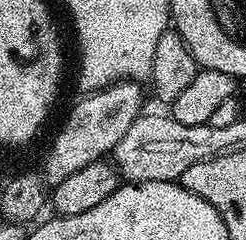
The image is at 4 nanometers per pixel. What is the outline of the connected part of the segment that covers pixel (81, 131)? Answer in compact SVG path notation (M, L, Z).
M125 81L123 83L111 83L109 87L102 87L99 91L85 94L85 99L80 99L72 107L72 112L64 119L60 132L52 139L52 148L44 159L43 174L49 184L55 185L58 181L66 181L70 173L78 173L78 169L86 169L86 165L101 162L115 147L118 141L122 141L126 129L134 125L134 121L142 114L140 107L144 103L144 95L140 92L141 84L136 81Z

